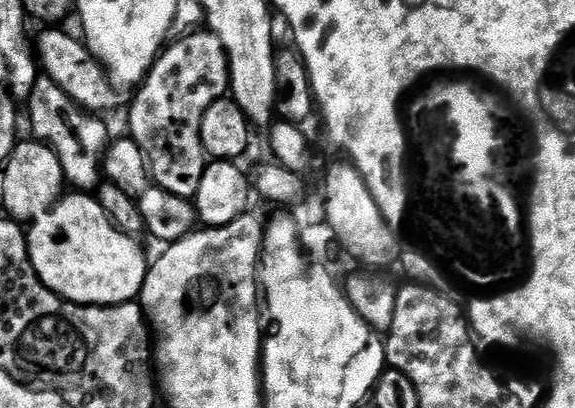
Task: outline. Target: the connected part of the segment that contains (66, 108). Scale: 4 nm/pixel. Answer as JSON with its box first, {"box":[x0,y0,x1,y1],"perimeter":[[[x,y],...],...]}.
{"box":[27,75,110,191],"perimeter":[[[42,75],[27,98],[27,114],[30,131],[35,140],[49,144],[56,150],[63,167],[64,177],[71,180],[82,191],[95,190],[102,179],[100,160],[107,148],[110,136],[105,122],[97,116],[88,114],[76,104],[52,78]]]}

